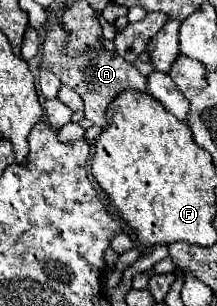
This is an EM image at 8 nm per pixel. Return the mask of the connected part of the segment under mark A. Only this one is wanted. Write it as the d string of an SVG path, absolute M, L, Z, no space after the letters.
M55 23L47 29L45 41L43 41L43 67L51 69L56 74L61 83L68 87L73 87L83 103L85 103L85 119L91 119L93 125L105 125L105 111L109 109L111 101L127 89L135 91L147 91L147 81L145 77L131 65L127 63L117 51L105 51L105 49L89 49L81 57L67 57L63 47L67 41L67 31Z

